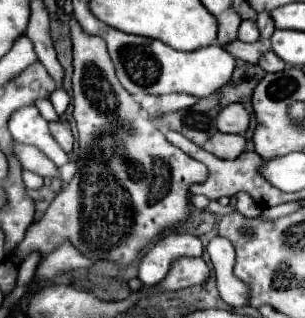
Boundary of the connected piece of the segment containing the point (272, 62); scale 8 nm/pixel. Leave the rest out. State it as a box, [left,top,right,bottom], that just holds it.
[259,51,287,73]

